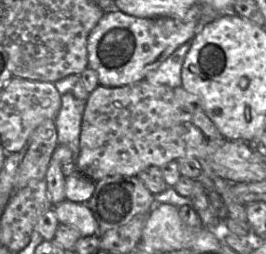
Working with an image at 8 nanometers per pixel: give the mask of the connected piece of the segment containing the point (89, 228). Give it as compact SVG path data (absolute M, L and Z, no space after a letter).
M64 200L52 208L59 224L75 227L81 237L99 235L99 227L91 210L83 203Z

